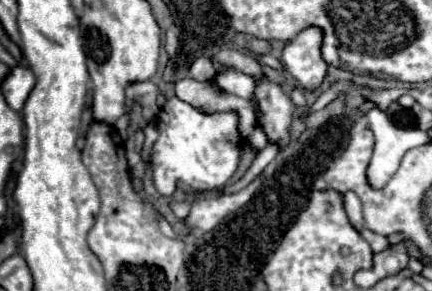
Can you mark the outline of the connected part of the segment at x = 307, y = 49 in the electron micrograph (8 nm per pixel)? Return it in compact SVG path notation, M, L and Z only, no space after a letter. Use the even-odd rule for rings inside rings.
M305 29L297 39L289 41L289 45L283 49L281 61L301 87L315 89L327 73L327 65L321 59L319 29Z

